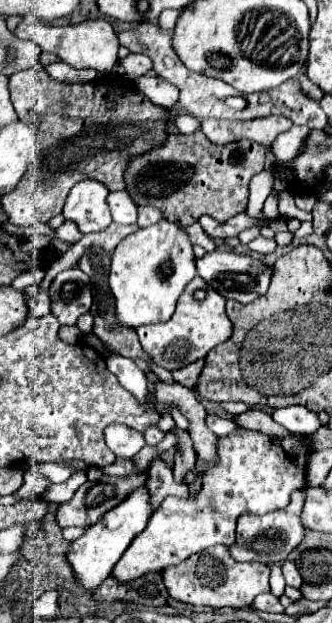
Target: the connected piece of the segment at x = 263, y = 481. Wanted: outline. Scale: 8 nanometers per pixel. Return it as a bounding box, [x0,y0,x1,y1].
[113,427,309,583]

